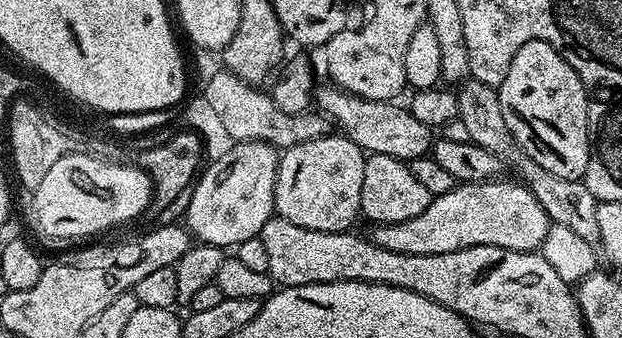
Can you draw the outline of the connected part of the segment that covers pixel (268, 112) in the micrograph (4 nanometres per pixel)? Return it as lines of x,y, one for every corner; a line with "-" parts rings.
219,69
219,74
210,78
206,94
210,97
209,109
218,113
220,126
223,126
234,142
269,142
275,148
295,146
308,140
324,138
331,133
332,123
325,114
311,108
305,114
289,114
277,106
273,97
262,88
255,88
230,73

